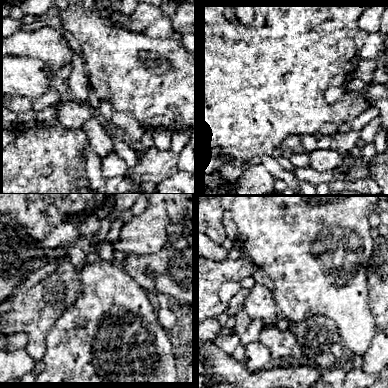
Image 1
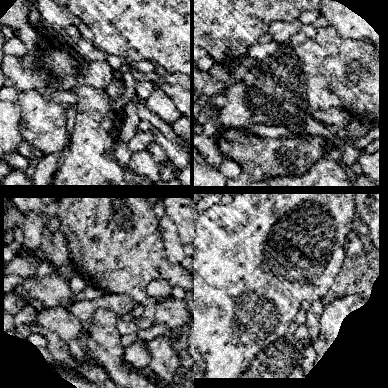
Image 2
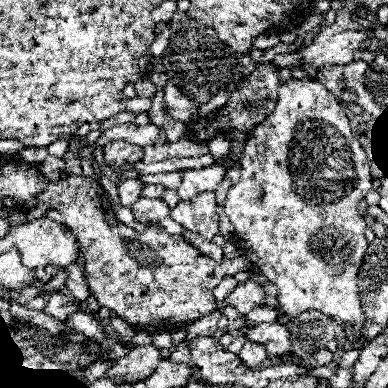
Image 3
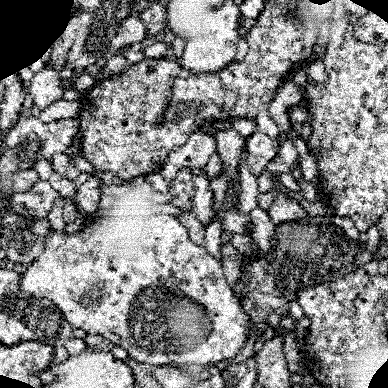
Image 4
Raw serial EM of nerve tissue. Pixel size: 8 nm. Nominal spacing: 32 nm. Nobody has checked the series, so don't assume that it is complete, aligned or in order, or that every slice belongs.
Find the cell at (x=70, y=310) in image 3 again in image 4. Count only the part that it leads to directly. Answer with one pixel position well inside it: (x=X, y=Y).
(x=153, y=17)

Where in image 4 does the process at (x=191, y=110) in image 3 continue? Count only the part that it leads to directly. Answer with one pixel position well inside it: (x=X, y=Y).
(x=283, y=208)

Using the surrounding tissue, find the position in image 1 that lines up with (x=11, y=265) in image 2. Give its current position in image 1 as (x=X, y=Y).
(x=100, y=173)

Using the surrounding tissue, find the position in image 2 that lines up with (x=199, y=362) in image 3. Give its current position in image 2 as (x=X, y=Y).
(x=91, y=327)

